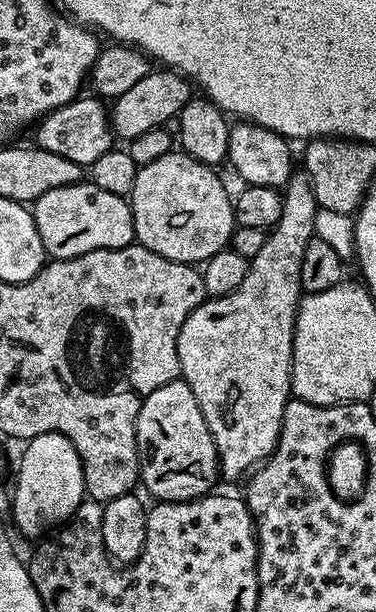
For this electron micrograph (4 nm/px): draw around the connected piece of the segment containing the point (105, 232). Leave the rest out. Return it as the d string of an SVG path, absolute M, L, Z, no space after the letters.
M84 179L45 191L33 203L37 235L41 235L44 254L48 258L64 261L98 249L120 249L135 241L135 220L131 202Z

